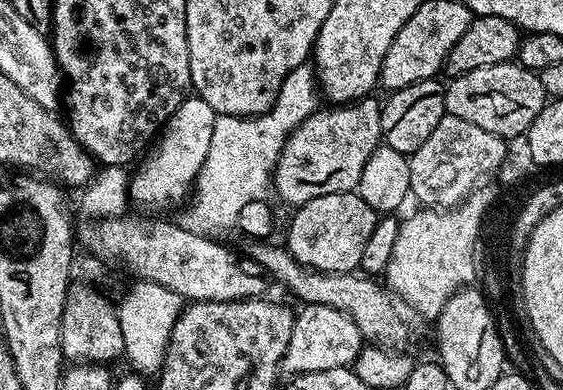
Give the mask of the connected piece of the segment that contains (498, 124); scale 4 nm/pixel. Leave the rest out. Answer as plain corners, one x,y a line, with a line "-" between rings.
516,61
475,68
475,72
456,75
445,86
445,112
468,120
487,132
512,140
526,133
532,121
547,103
547,95
538,71
523,68

